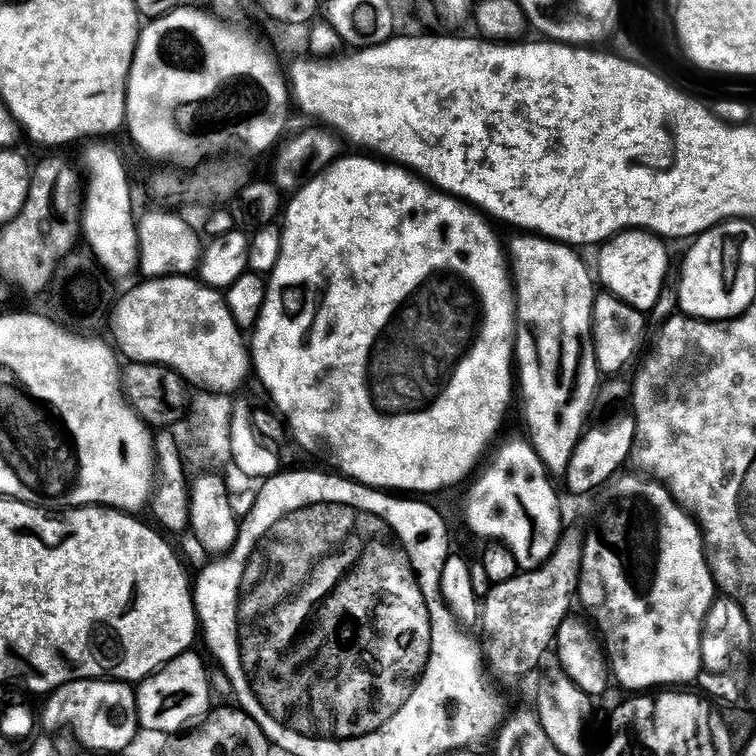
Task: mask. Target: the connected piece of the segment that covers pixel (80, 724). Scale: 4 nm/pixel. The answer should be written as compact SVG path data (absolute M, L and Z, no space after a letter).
M75 680L57 688L51 697L53 706L73 732L71 735L81 745L84 743L96 752L120 753L131 746L142 729L136 699L133 685L119 680Z

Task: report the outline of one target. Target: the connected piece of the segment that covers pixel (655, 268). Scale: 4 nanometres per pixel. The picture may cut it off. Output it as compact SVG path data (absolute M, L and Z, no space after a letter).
M643 230L616 233L599 249L599 283L612 295L634 306L639 312L651 313L666 292L664 283L668 280L667 246L669 247L661 237Z

